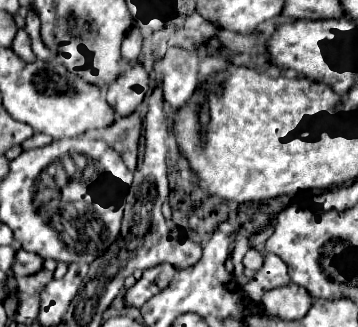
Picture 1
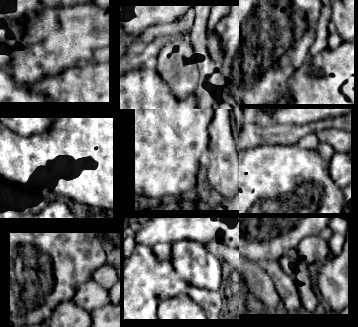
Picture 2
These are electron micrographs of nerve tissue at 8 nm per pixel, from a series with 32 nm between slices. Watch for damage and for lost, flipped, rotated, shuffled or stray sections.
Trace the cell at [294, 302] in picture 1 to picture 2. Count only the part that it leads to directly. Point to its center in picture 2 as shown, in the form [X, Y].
[68, 321]

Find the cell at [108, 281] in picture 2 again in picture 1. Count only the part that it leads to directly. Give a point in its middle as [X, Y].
[253, 260]

